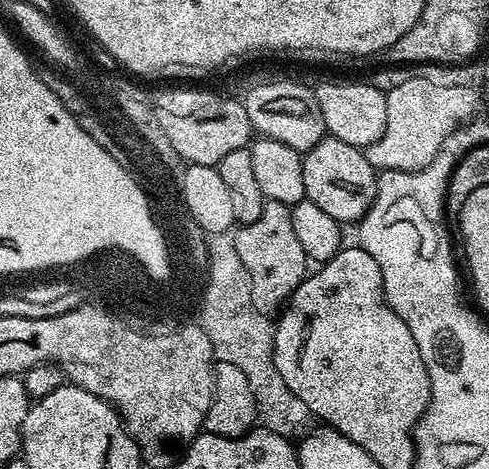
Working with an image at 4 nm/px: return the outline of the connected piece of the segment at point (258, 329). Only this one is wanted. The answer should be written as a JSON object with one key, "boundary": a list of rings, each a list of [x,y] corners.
{"boundary":[[[225,233],[212,237],[207,249],[209,256],[214,256],[214,283],[210,283],[210,295],[206,295],[206,322],[201,327],[208,333],[208,341],[212,341],[215,360],[236,365],[236,369],[248,377],[252,397],[256,397],[257,422],[265,430],[287,437],[305,432],[306,422],[312,419],[310,410],[288,385],[284,385],[284,377],[276,373],[274,327],[266,327],[266,319],[262,319],[262,315],[254,311],[254,303],[250,303],[250,287],[246,287],[242,263],[238,263],[238,255],[234,255],[234,247],[230,247],[230,236]]]}

